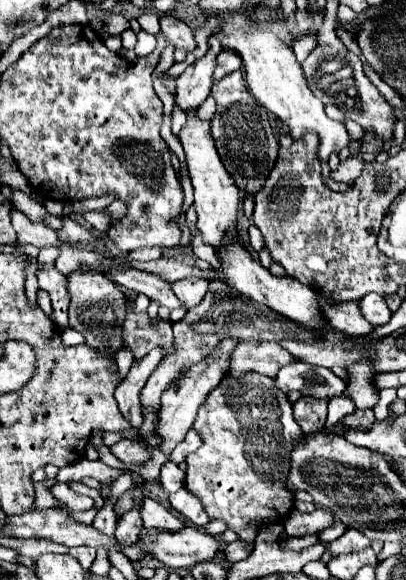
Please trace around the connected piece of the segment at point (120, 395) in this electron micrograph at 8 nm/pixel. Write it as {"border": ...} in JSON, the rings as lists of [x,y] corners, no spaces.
{"border":[[[152,349],[152,353],[148,353],[148,357],[144,357],[144,361],[140,361],[140,365],[132,365],[126,379],[116,387],[114,397],[118,401],[120,413],[128,419],[128,423],[132,427],[140,427],[140,421],[142,421],[140,391],[146,385],[146,379],[150,377],[150,373],[158,367],[160,361],[162,361],[160,349]]]}

